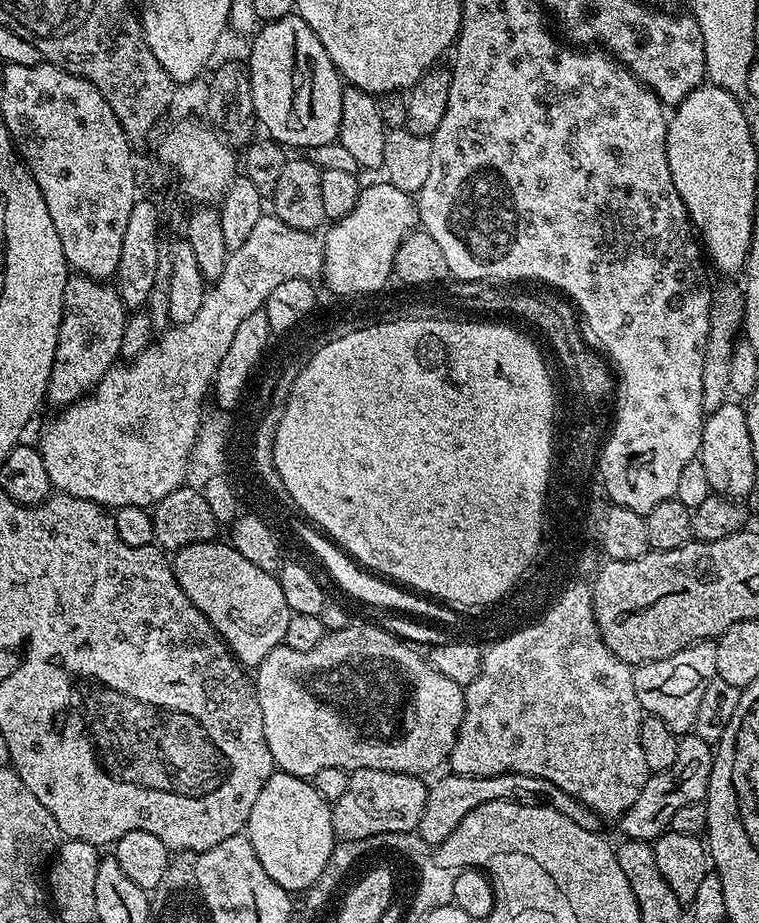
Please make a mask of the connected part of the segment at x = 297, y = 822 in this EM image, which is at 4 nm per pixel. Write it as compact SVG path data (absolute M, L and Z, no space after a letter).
M273 771L272 777L262 786L262 794L258 794L258 802L254 802L254 810L250 810L246 835L254 846L254 854L258 854L258 862L262 862L262 870L278 882L288 893L297 894L305 888L311 889L312 883L322 874L322 866L332 853L332 847L338 842L332 829L332 810L329 801L324 800L314 790L311 779L303 776L291 776L285 772Z

